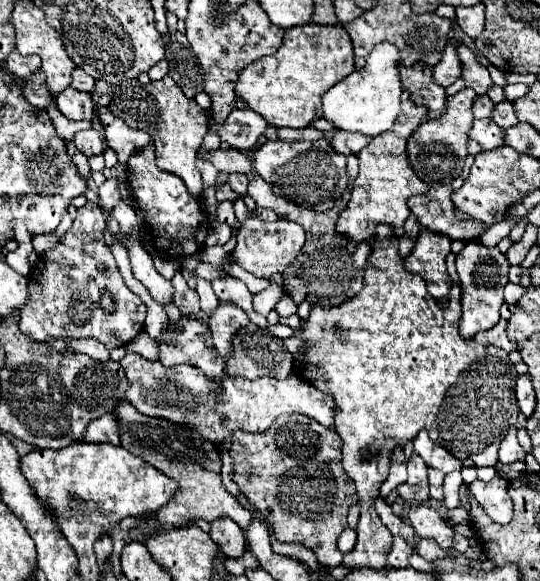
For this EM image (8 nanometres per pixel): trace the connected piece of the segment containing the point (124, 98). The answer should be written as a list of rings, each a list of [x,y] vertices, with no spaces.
[[[169,75],[163,77],[161,81],[149,81],[145,85],[141,85],[137,79],[123,81],[119,85],[99,79],[95,81],[95,89],[89,95],[95,103],[107,107],[111,113],[123,119],[129,127],[133,125],[135,129],[141,129],[151,135],[155,145],[155,155],[157,155],[157,167],[161,171],[169,171],[181,177],[193,195],[199,195],[203,191],[201,173],[195,167],[195,157],[209,129],[207,111],[203,111],[195,103],[195,99],[187,99],[181,87]]]

